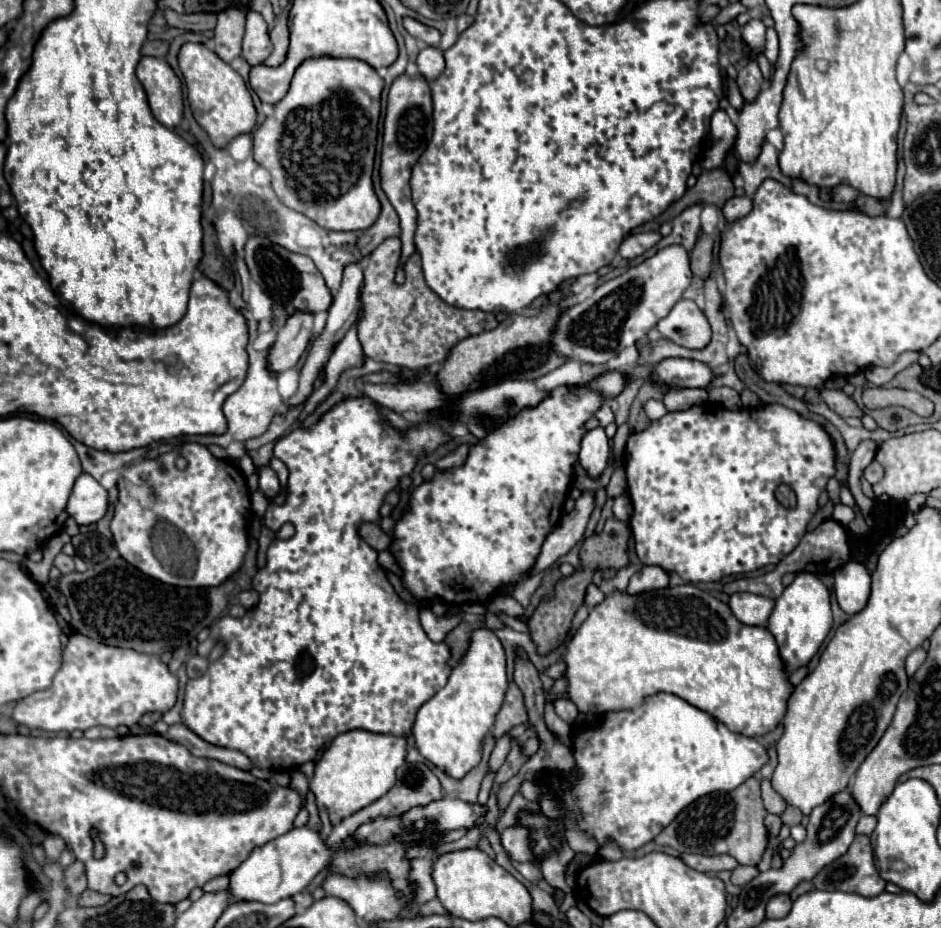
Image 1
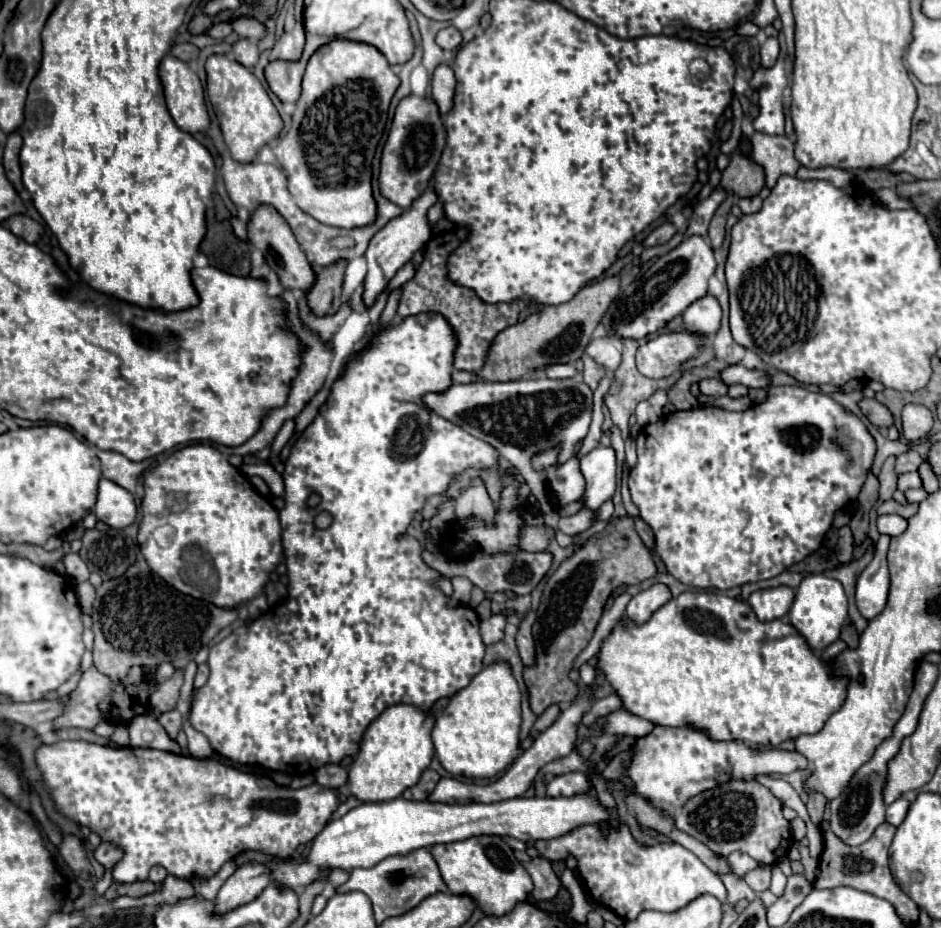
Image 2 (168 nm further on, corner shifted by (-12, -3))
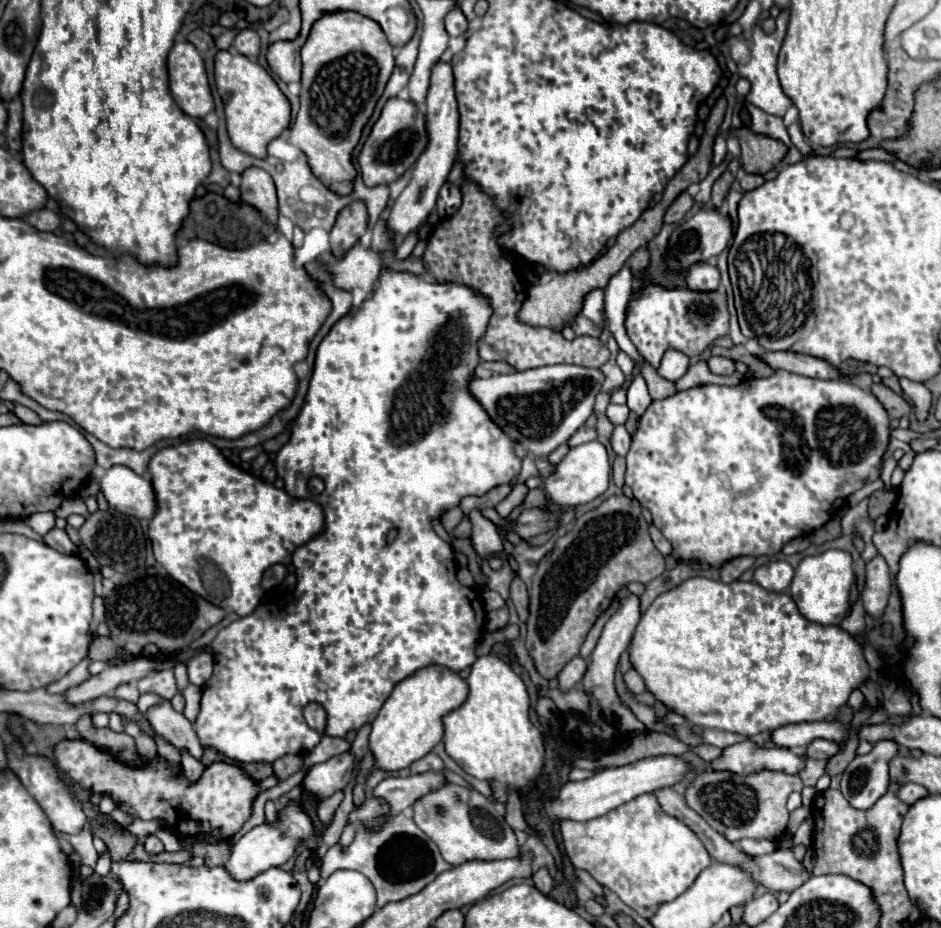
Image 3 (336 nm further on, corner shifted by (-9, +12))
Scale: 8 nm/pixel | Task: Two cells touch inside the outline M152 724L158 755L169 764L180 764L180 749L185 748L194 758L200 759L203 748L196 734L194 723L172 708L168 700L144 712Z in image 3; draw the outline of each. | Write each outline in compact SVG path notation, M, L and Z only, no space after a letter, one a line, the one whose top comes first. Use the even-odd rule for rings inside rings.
M168 700L149 708L144 714L152 724L155 736L169 740L175 748L185 748L194 758L202 757L204 746L201 746L194 723L189 722L182 713L176 712Z
M156 735L154 737L154 742L156 742L156 750L158 751L158 755L161 755L161 758L169 764L180 764L181 762L181 754L180 749L175 748L169 740L165 740L165 738Z

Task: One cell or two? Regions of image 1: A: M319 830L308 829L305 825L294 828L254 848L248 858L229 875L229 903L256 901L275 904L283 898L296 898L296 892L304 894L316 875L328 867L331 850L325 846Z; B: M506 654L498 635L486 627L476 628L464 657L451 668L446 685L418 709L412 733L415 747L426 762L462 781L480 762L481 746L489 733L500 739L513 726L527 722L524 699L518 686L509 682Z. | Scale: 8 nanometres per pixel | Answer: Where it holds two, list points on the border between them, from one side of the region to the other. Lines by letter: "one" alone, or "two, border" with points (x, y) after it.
A: one
B: two, border (509, 682), (499, 707), (489, 732)

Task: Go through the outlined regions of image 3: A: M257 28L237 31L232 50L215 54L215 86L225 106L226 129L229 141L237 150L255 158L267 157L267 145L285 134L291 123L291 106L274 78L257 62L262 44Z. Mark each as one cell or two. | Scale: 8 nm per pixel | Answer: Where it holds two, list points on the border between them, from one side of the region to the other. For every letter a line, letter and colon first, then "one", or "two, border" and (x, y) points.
A: two, border (232, 50), (244, 55), (256, 60)

